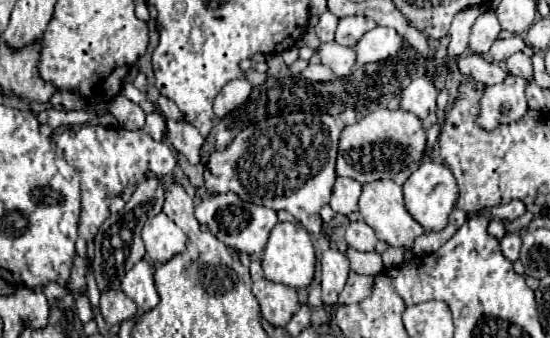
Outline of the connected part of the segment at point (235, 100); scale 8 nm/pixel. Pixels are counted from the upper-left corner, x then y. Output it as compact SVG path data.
M231 80L215 98L213 102L213 110L217 118L225 118L227 114L231 114L231 110L239 108L251 94L253 86L247 80Z

